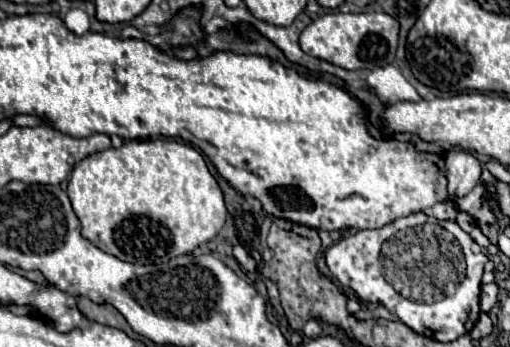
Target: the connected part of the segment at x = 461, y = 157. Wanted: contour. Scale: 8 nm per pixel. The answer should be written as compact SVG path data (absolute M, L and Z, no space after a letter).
M451 149L445 155L445 163L447 163L447 179L449 179L447 189L455 197L467 195L481 179L481 163L469 151Z

